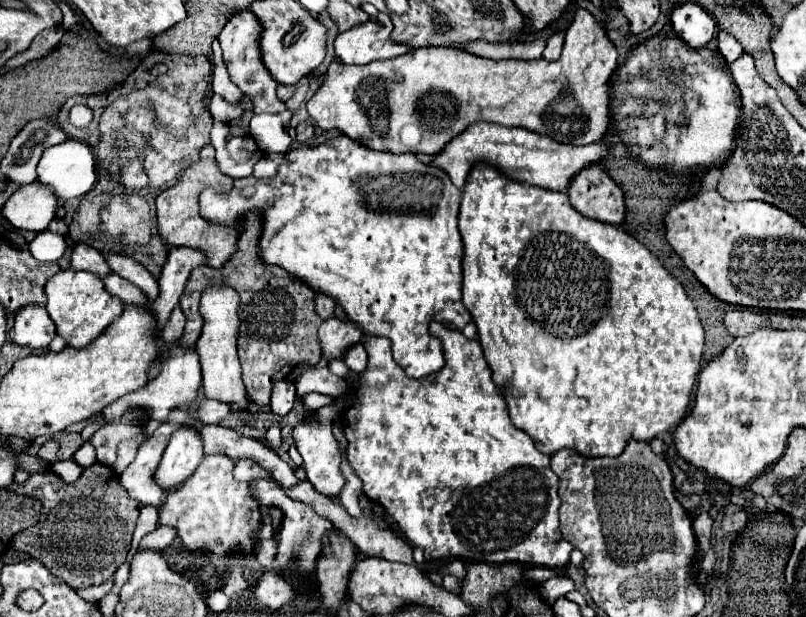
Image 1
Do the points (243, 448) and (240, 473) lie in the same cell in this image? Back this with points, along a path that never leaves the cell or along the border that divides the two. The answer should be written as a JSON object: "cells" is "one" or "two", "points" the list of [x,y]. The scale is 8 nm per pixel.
{"cells":"two","points":[[236,460],[252,459],[263,469],[270,472],[272,479]]}

